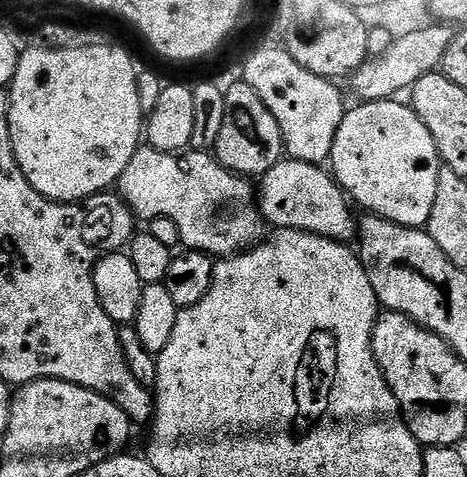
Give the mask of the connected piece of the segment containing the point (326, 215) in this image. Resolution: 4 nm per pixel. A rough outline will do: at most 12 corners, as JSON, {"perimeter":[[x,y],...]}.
{"perimeter":[[288,157],[259,183],[271,228],[340,242],[349,200],[325,168]]}

